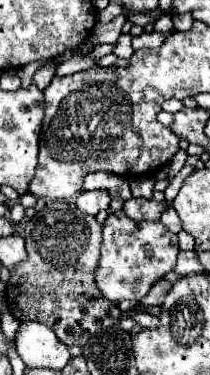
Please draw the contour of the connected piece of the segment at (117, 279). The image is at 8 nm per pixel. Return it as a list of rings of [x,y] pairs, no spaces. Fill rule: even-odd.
[[[123,210],[109,212],[103,224],[101,258],[95,272],[95,284],[103,298],[117,304],[121,300],[141,302],[151,286],[173,270],[179,254],[179,242],[161,222],[135,222]]]

